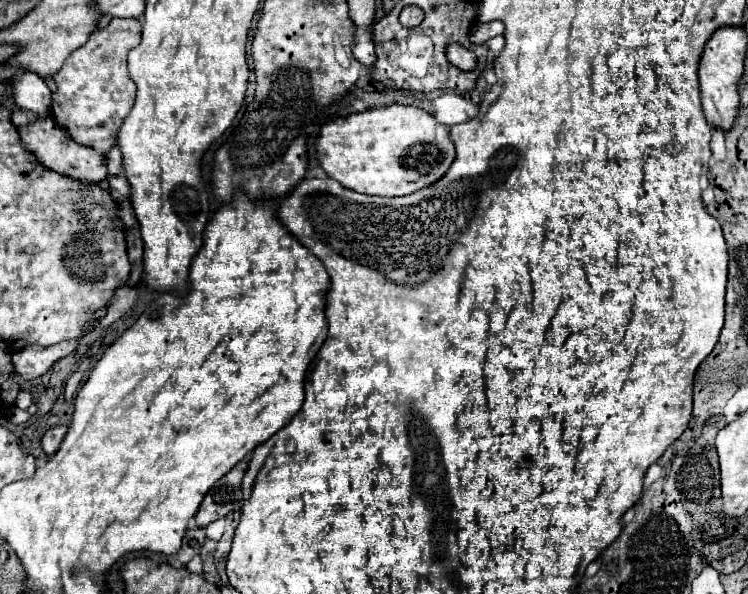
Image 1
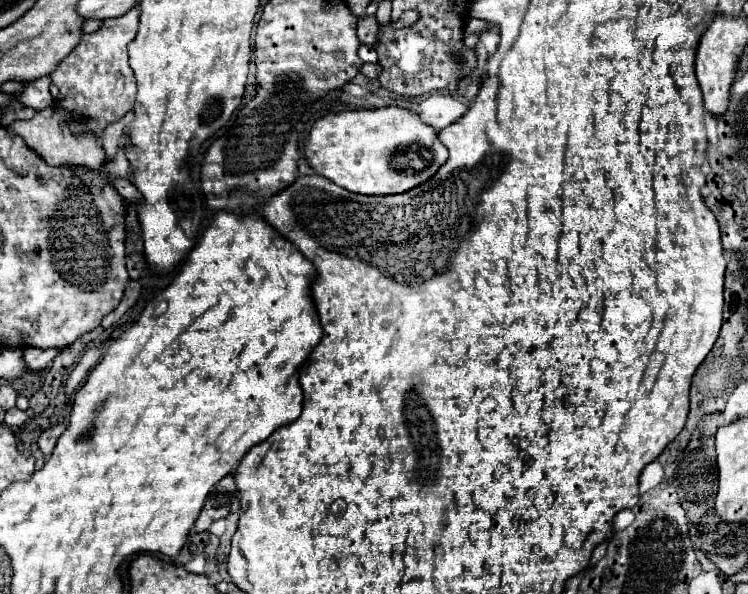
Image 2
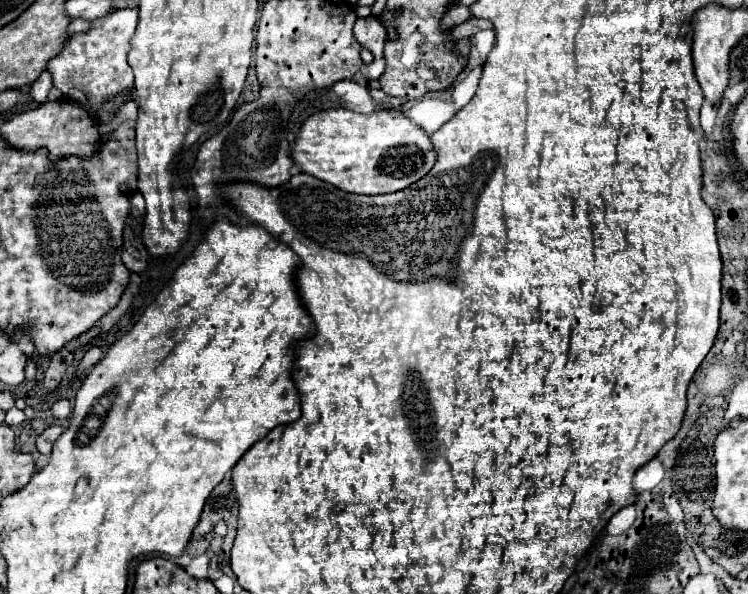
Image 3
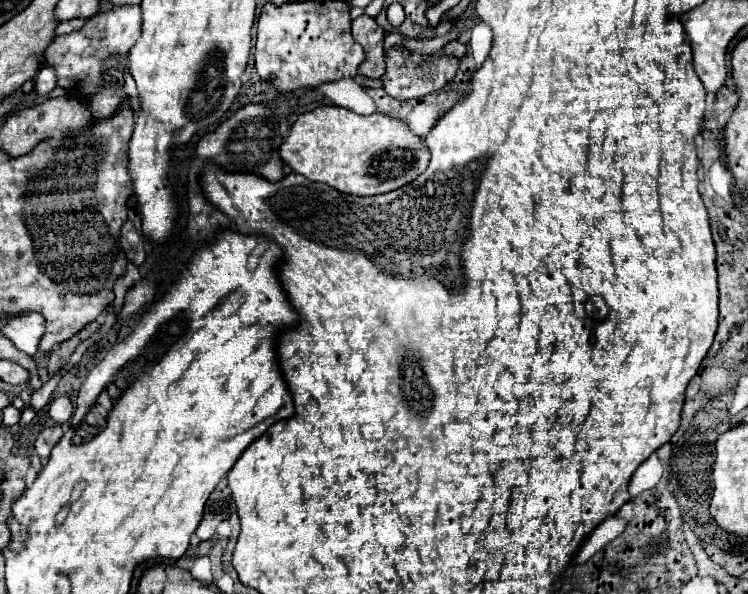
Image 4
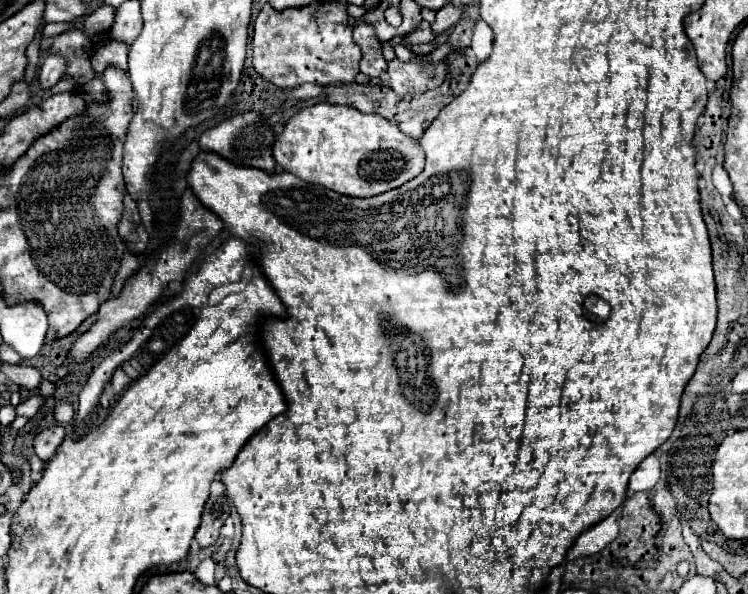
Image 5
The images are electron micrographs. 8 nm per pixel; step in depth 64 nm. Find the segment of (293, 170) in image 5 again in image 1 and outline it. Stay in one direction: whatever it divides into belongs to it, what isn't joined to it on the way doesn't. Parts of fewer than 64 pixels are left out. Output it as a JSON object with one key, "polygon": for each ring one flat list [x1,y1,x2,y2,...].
{"polygon":[[392,104,348,114,344,118,332,118,322,124,316,138,316,160,330,178,354,192,370,196,406,196,430,186,446,174,448,166,454,160,454,146,448,138,448,128,444,124,438,124,428,112,414,106]]}

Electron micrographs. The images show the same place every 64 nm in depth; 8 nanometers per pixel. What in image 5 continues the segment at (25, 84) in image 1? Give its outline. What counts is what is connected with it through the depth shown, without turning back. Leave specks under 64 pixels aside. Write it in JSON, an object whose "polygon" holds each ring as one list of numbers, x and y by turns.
{"polygon":[[62,54,46,56,44,64,40,66,40,84,42,84,42,88,52,88,62,78,62,74,66,72,66,64,68,64,68,60]]}

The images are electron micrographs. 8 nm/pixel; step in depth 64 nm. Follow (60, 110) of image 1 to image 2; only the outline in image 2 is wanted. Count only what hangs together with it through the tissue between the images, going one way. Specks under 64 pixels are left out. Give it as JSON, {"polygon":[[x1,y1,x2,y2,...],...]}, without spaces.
{"polygon":[[130,10,118,18,106,18,92,34,82,34,78,46,56,66,50,74,52,84,58,86,58,106,82,114,90,124,88,128,98,136,102,130,122,118,132,106,136,96,134,72,128,66,128,44,138,30,138,10]]}

